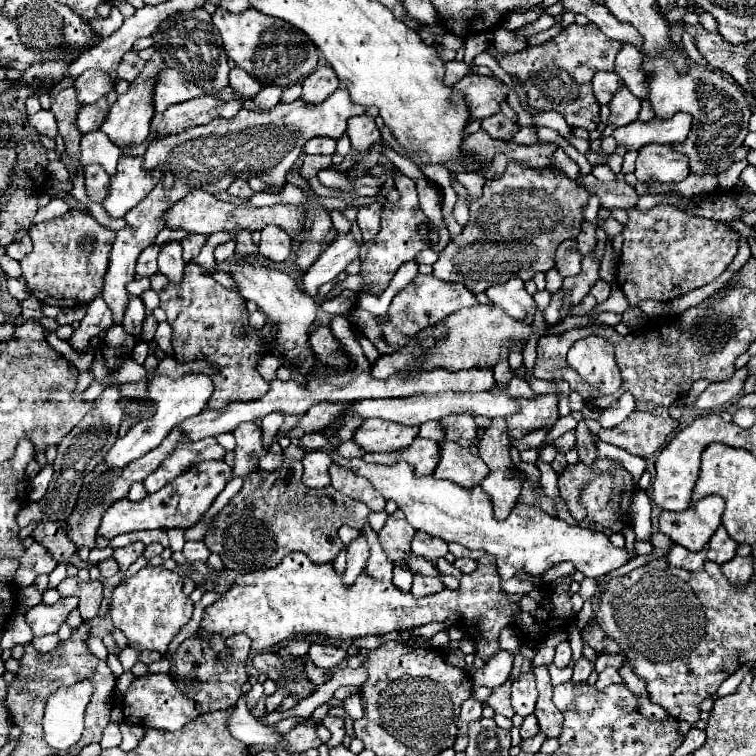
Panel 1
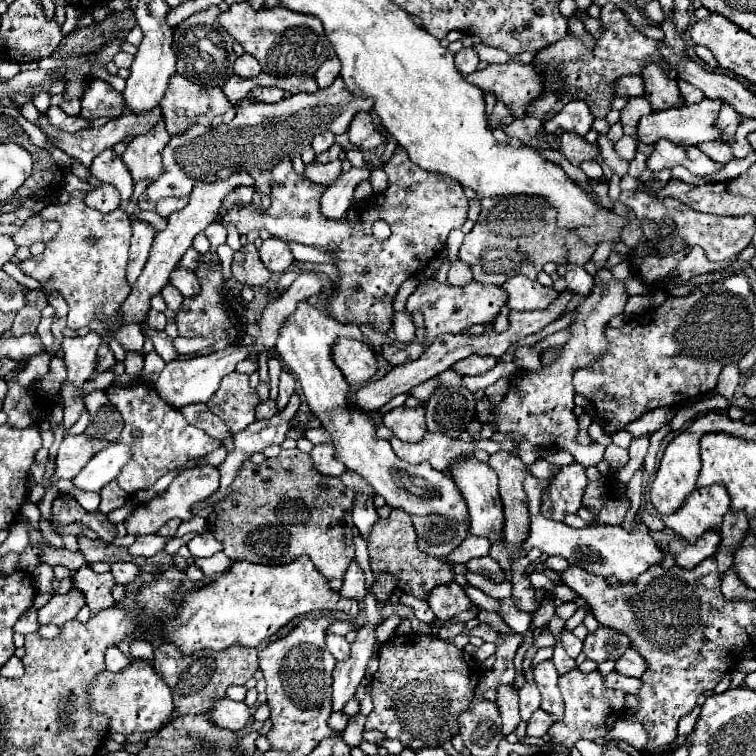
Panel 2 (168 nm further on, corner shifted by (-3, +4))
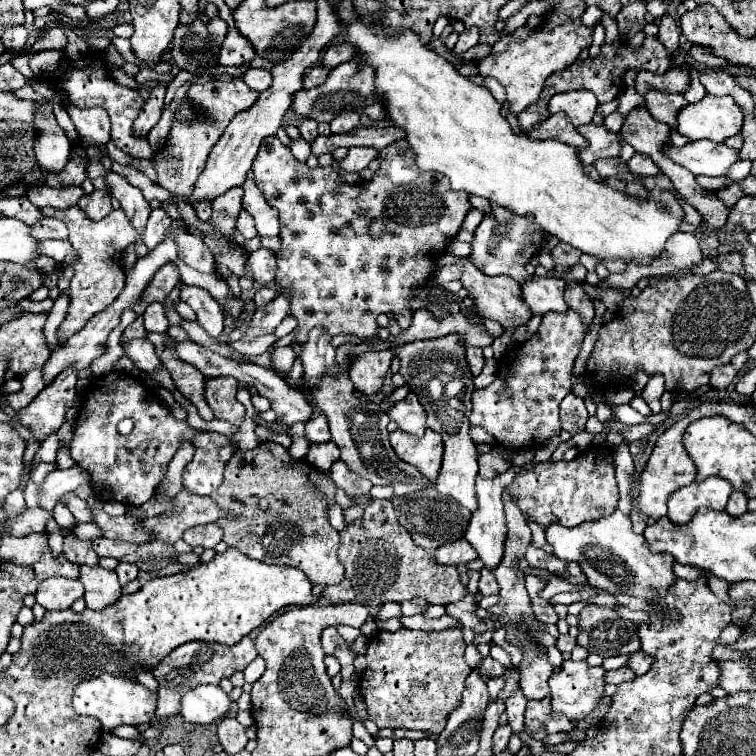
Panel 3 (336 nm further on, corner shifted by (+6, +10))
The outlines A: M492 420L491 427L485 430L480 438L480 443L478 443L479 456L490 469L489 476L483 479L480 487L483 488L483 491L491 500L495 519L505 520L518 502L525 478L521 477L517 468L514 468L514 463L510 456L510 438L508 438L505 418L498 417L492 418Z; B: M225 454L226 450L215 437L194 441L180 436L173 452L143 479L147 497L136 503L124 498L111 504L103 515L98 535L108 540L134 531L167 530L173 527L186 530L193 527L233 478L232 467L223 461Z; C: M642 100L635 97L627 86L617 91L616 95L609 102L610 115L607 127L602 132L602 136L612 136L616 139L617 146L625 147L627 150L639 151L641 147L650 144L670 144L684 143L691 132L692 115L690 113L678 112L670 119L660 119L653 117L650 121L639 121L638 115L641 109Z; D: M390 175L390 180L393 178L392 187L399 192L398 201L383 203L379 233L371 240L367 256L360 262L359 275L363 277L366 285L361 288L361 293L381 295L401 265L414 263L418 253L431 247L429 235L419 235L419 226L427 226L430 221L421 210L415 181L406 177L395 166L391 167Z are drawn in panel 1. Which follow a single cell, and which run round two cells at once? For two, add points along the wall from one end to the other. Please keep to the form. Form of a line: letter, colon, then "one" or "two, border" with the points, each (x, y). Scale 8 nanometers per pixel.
A: one
B: two, border (222, 460), (214, 459), (197, 462), (174, 478), (171, 478), (155, 492), (147, 494)
C: two, border (637, 119), (619, 126), (612, 135)
D: one

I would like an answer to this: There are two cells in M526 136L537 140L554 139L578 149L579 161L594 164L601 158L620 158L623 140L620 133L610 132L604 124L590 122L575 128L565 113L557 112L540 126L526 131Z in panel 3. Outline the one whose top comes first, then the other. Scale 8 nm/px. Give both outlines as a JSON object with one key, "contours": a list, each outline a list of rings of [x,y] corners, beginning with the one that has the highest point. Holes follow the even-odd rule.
{"contours":[[[[557,112],[542,122],[540,126],[526,131],[526,136],[537,140],[554,139],[565,144],[573,145],[576,149],[586,149],[589,142],[577,132],[565,113]]],[[[593,122],[580,125],[577,132],[589,142],[586,149],[578,150],[579,161],[584,166],[594,164],[601,158],[620,158],[623,144],[620,133],[610,132],[604,124],[596,125]]]]}

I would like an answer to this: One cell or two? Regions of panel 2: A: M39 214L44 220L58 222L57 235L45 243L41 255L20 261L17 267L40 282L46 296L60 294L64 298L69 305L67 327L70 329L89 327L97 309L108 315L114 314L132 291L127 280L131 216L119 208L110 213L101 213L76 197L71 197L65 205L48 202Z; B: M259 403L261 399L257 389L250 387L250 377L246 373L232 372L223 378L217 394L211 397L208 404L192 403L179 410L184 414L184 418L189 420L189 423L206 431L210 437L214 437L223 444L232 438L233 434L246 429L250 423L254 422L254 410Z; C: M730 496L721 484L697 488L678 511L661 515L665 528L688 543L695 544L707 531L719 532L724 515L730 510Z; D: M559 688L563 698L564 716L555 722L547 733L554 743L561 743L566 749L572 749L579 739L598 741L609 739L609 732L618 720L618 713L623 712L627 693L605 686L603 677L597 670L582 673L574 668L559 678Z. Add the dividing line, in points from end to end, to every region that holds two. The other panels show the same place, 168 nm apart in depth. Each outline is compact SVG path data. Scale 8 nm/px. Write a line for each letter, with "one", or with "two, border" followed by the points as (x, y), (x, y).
A: one
B: two, border (207, 404), (208, 409), (233, 433)
C: one
D: one

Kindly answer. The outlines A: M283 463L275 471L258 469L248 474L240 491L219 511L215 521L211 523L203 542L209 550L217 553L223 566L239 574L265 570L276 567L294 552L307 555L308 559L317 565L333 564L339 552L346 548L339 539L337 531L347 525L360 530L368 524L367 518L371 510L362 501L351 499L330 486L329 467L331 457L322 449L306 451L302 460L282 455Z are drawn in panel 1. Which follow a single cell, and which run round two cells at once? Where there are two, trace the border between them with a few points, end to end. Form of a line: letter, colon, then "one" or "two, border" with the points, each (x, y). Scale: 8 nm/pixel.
A: two, border (301, 460), (300, 462), (303, 467), (301, 481), (305, 485), (315, 488), (329, 486)

